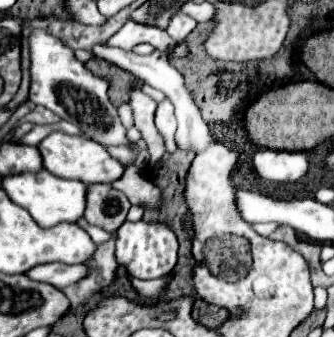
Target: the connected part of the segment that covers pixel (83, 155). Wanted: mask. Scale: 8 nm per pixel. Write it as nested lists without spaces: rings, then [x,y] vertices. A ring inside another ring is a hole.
[[[63,132],[49,134],[41,144],[39,144],[41,156],[43,156],[43,166],[59,176],[59,178],[71,178],[71,180],[81,180],[85,184],[111,184],[123,176],[123,164],[117,162],[101,144],[85,138],[85,136],[69,136]]]

